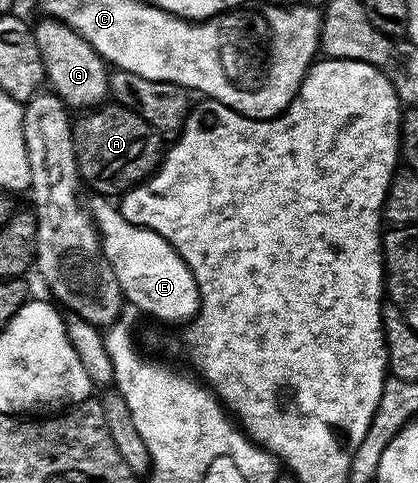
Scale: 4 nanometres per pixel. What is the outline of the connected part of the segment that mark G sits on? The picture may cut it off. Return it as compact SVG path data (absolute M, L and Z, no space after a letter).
M43 18L40 24L34 25L34 29L37 38L37 50L41 50L43 75L50 91L61 97L63 103L71 110L94 110L104 103L109 96L109 68L97 54L97 50L93 50L93 46L89 46L89 42L85 42L85 38L81 38L81 34L77 34L77 30L61 23L60 20Z

